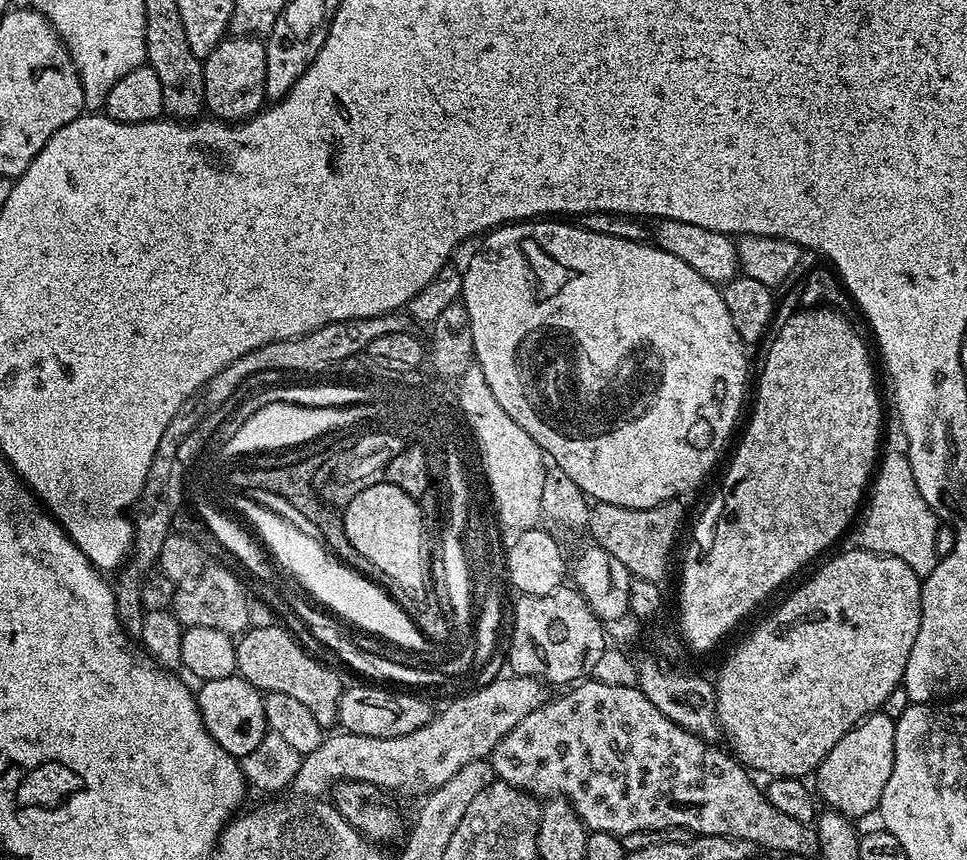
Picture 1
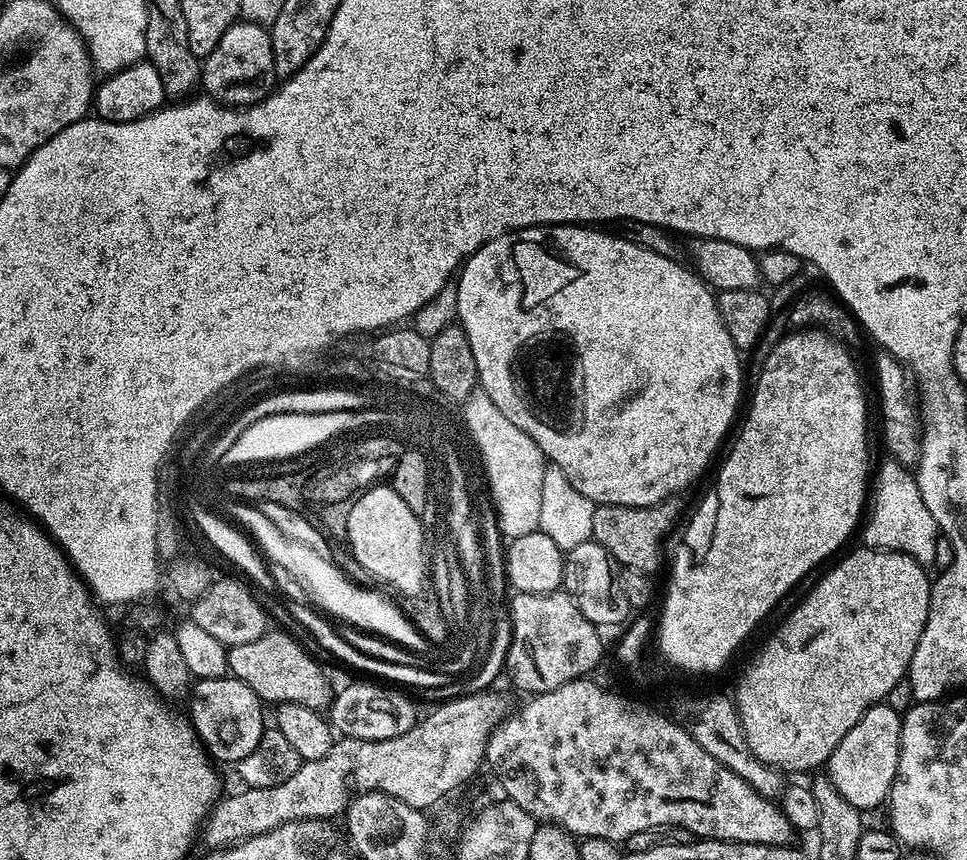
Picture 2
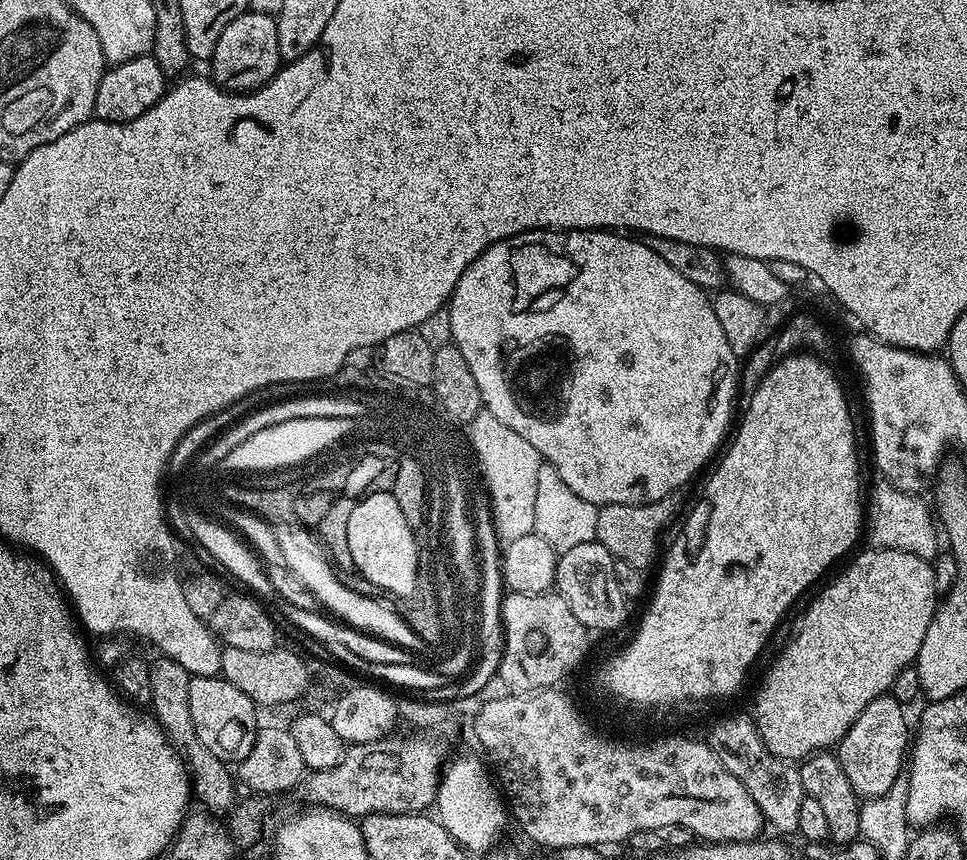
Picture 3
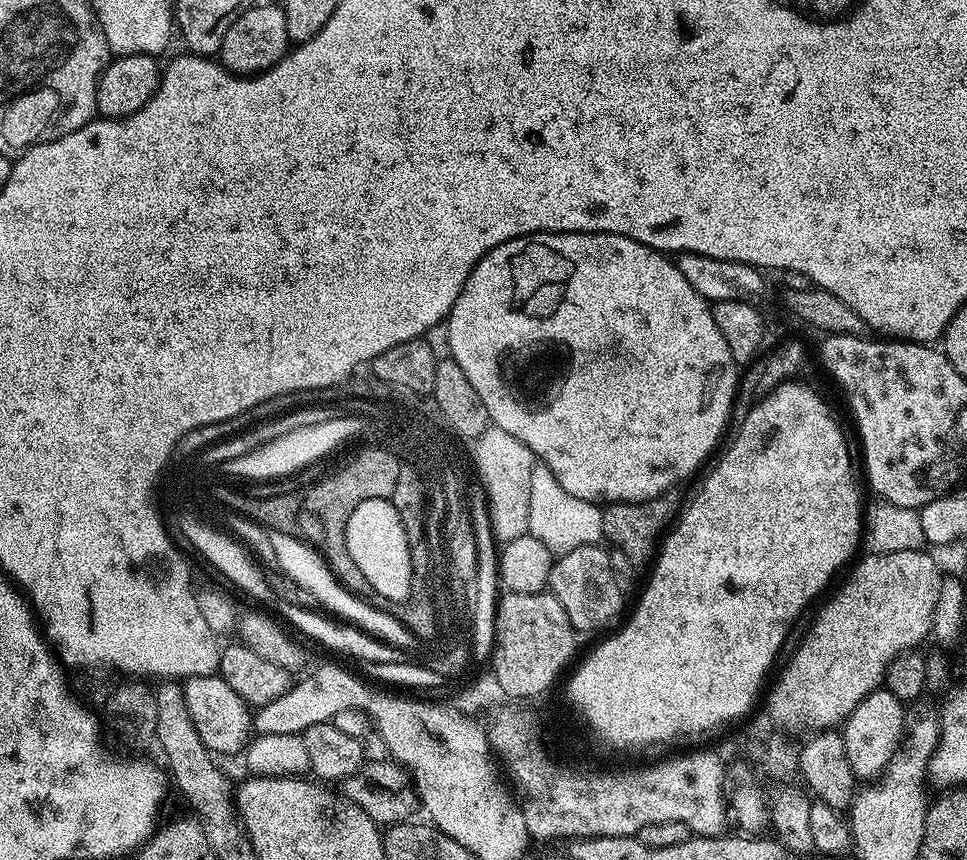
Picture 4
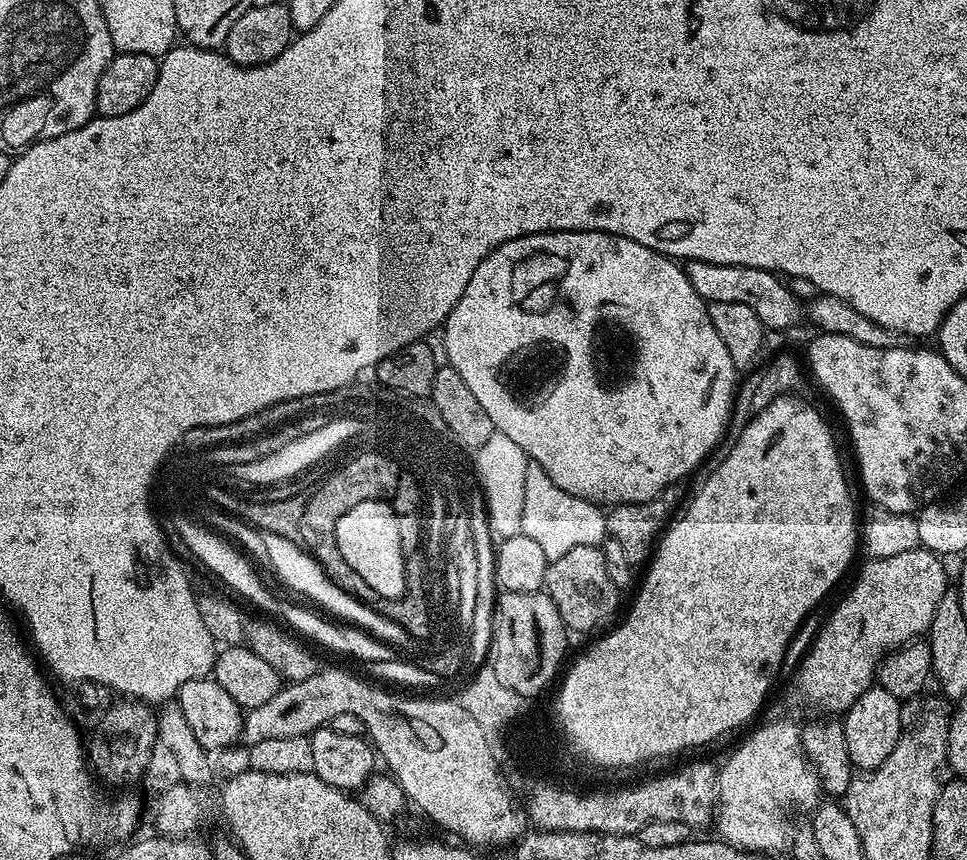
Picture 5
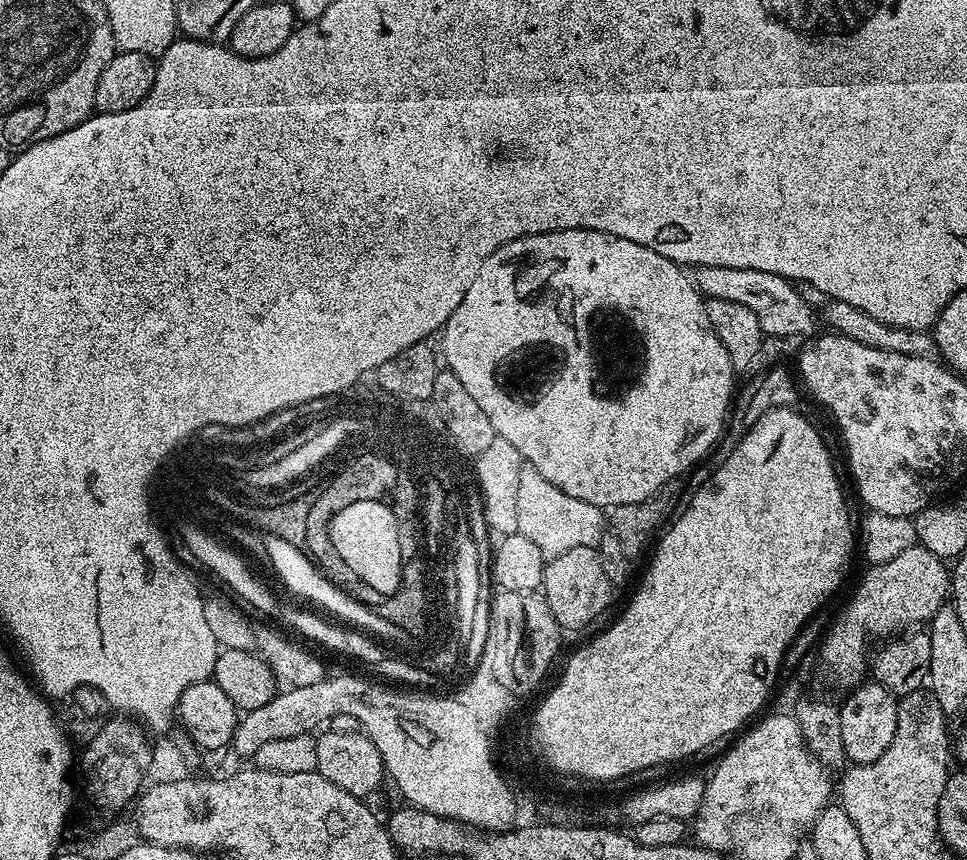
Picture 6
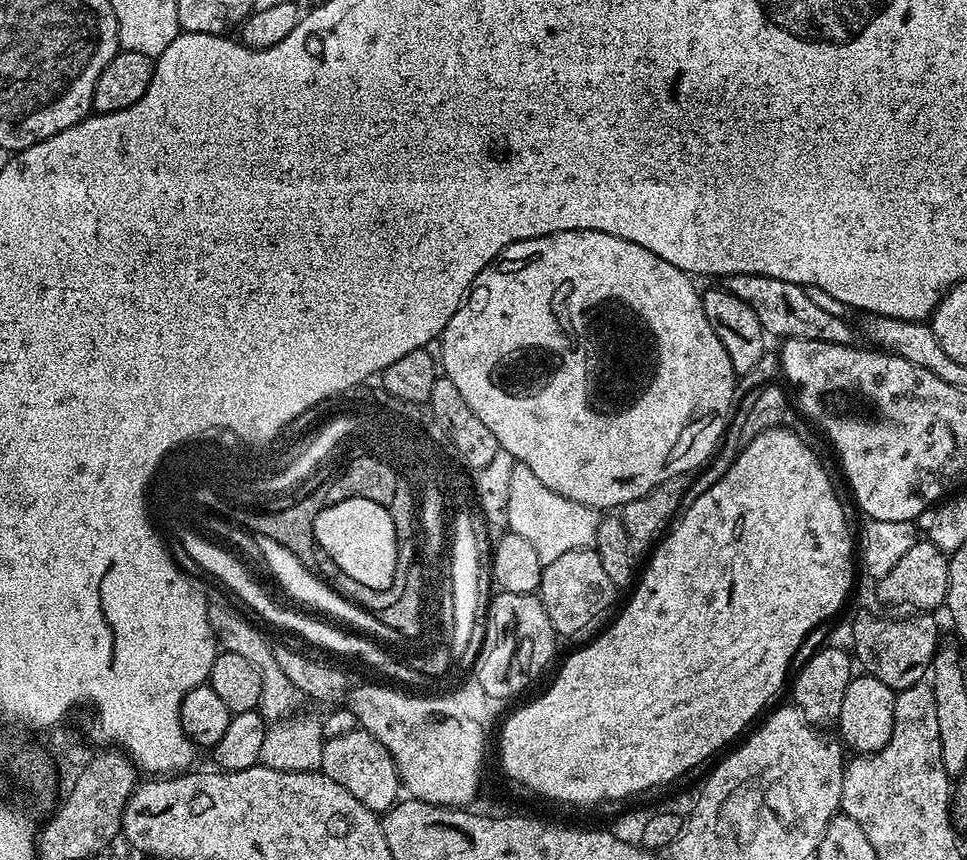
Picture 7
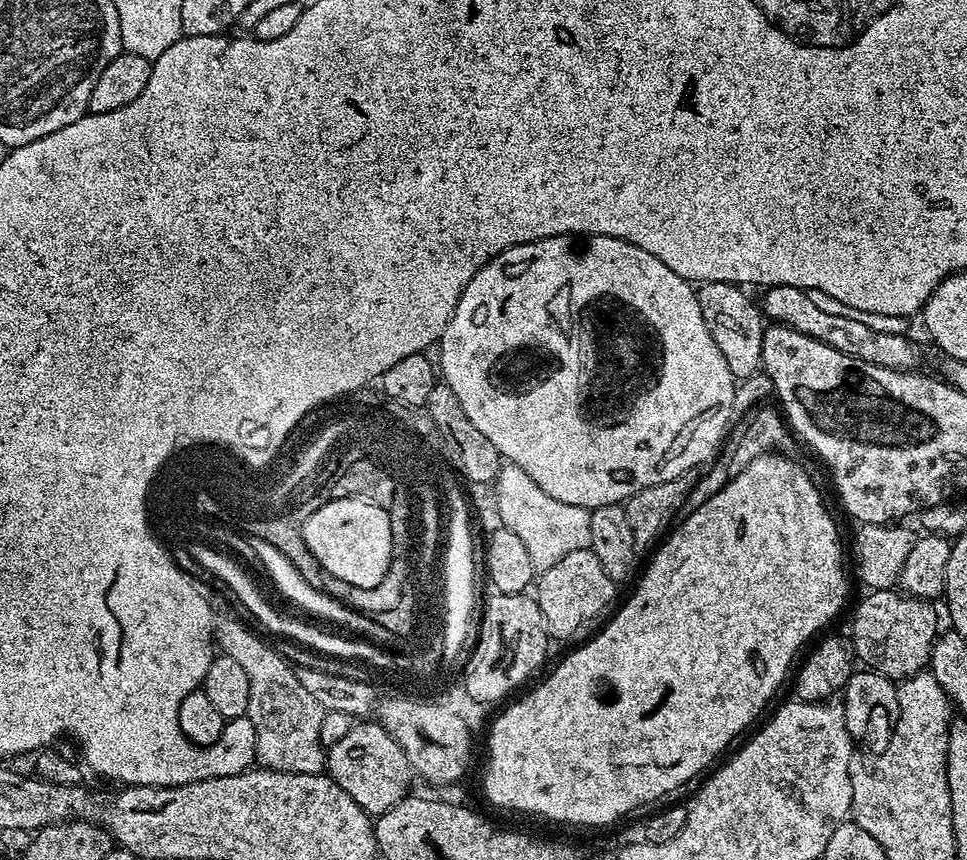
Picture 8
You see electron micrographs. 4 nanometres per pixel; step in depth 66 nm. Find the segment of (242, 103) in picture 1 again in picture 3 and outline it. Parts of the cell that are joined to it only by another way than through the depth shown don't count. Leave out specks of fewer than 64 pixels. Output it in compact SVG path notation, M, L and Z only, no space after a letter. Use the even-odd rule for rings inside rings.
M249 10L234 18L218 38L218 46L214 46L210 67L211 79L228 92L255 92L274 79L282 67L276 17Z

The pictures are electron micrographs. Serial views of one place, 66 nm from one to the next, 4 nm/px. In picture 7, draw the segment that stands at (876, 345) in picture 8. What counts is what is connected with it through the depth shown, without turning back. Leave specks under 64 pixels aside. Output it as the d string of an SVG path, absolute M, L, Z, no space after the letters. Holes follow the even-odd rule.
M734 274L727 277L726 287L734 298L742 298L746 306L753 308L758 314L758 322L762 322L765 333L769 337L780 336L789 340L817 340L831 344L852 344L857 329L847 324L844 316L834 314L830 310L822 310L806 295L806 287L794 282L782 282L782 278L766 278L758 274Z

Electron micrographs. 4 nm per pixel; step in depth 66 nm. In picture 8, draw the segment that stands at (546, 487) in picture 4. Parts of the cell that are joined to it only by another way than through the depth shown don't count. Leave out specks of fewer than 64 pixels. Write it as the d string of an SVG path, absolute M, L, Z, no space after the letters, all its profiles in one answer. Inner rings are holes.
M504 462L494 481L496 488L496 512L500 515L499 523L509 528L522 542L526 542L526 550L530 553L530 562L537 573L545 572L554 562L566 558L566 554L574 554L574 550L588 547L590 542L590 511L582 506L570 506L570 502L558 502L558 498L550 498L526 470Z

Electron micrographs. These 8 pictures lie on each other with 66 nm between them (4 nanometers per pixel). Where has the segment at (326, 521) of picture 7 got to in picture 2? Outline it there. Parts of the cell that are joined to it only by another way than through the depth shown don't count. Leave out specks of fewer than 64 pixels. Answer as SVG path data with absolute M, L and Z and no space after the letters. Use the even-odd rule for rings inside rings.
M382 486L369 487L351 501L346 544L353 558L362 566L366 566L366 570L371 576L376 577L381 585L389 584L390 587L397 588L397 593L403 594L407 588L415 587L420 583L420 574L422 574L420 540L426 535L426 528L420 525L421 517L410 510L391 486L380 487Z

